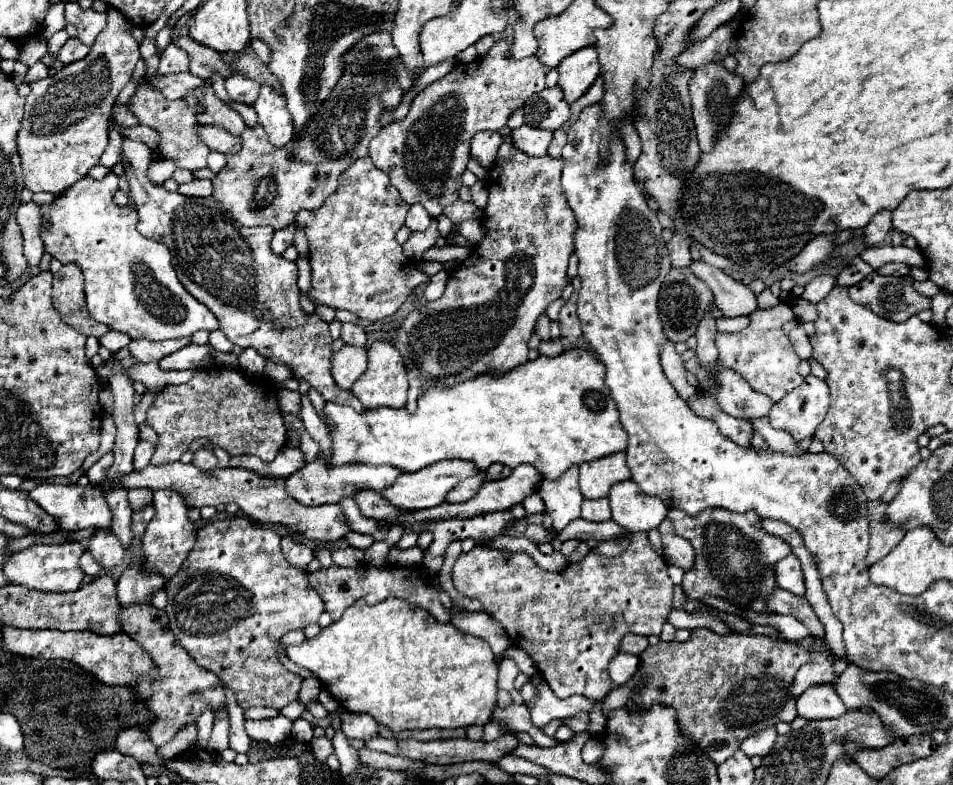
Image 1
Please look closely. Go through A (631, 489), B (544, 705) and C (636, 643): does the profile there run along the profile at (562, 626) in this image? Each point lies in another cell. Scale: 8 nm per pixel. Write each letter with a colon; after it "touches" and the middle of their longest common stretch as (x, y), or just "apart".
A: touches (638, 531)
B: touches (566, 696)
C: touches (628, 634)

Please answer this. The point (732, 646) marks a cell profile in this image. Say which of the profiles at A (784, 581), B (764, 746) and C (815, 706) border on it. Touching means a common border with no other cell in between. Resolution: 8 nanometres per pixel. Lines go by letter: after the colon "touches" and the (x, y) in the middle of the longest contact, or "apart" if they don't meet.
A: apart
B: touches (754, 732)
C: touches (795, 706)

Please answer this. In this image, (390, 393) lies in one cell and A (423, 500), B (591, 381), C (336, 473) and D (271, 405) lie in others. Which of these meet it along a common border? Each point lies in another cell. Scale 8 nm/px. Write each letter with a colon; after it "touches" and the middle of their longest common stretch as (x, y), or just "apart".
A: apart
B: touches (386, 407)
C: apart
D: apart

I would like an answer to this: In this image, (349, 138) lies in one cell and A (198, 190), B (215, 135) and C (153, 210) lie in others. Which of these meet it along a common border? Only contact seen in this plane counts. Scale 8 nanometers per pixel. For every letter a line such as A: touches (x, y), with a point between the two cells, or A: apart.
A: touches (212, 187)
B: touches (240, 150)
C: touches (237, 220)

